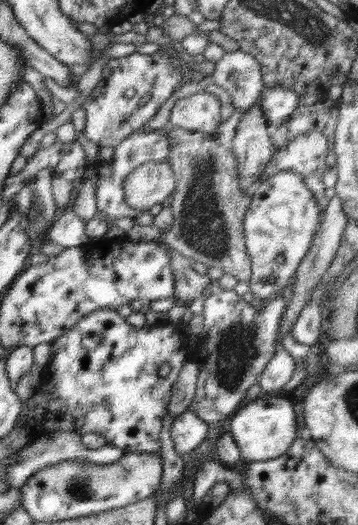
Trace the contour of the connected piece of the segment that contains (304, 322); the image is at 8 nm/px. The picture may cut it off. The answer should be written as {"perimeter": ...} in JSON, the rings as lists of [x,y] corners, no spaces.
{"perimeter":[[[308,303],[291,329],[291,336],[295,338],[295,342],[304,345],[320,343],[320,329],[325,326],[324,318],[323,307],[320,304]]]}

